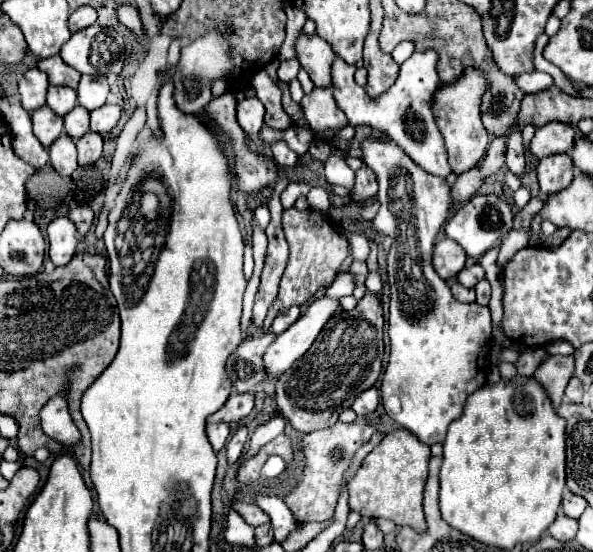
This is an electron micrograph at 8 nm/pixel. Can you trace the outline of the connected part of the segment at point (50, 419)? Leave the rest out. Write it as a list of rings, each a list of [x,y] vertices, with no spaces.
[[[59,393],[53,399],[49,399],[49,403],[45,403],[45,407],[41,409],[39,417],[41,417],[41,429],[45,431],[45,435],[55,439],[63,447],[73,447],[73,443],[81,441],[81,433],[77,431],[69,415],[65,393]]]

